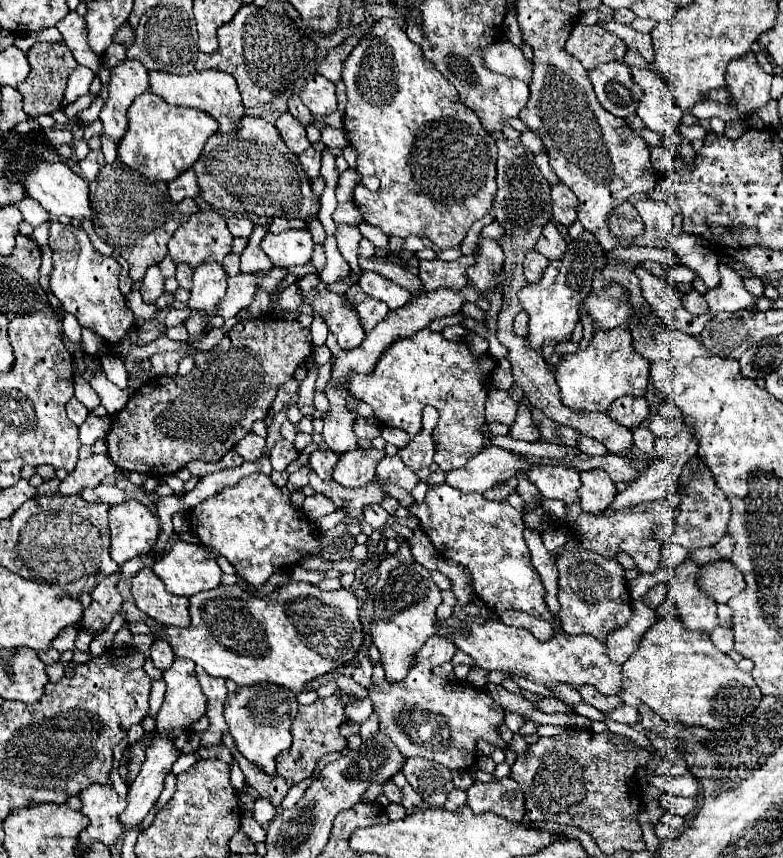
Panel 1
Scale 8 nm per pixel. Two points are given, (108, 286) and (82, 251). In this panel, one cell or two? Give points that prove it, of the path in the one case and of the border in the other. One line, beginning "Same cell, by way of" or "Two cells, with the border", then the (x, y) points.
Same cell, by way of (93, 286)

